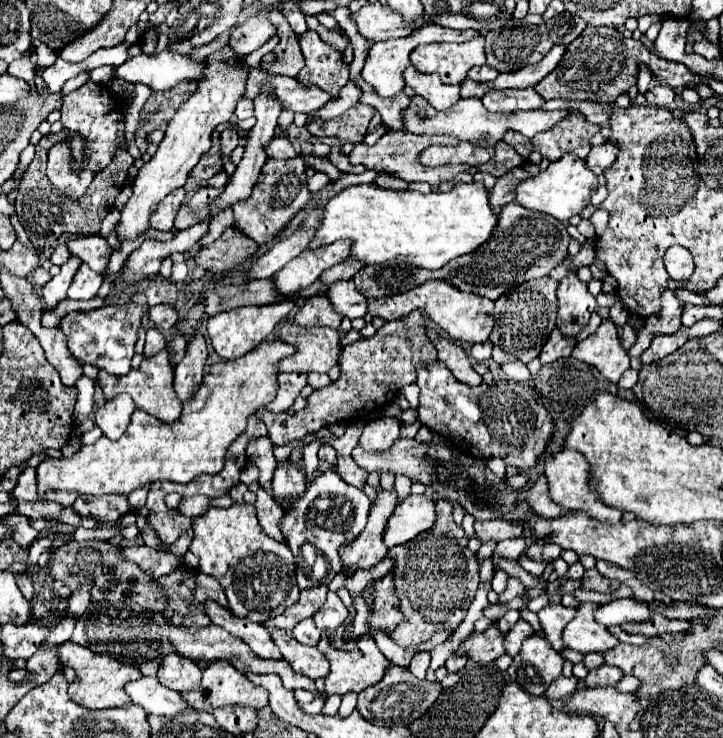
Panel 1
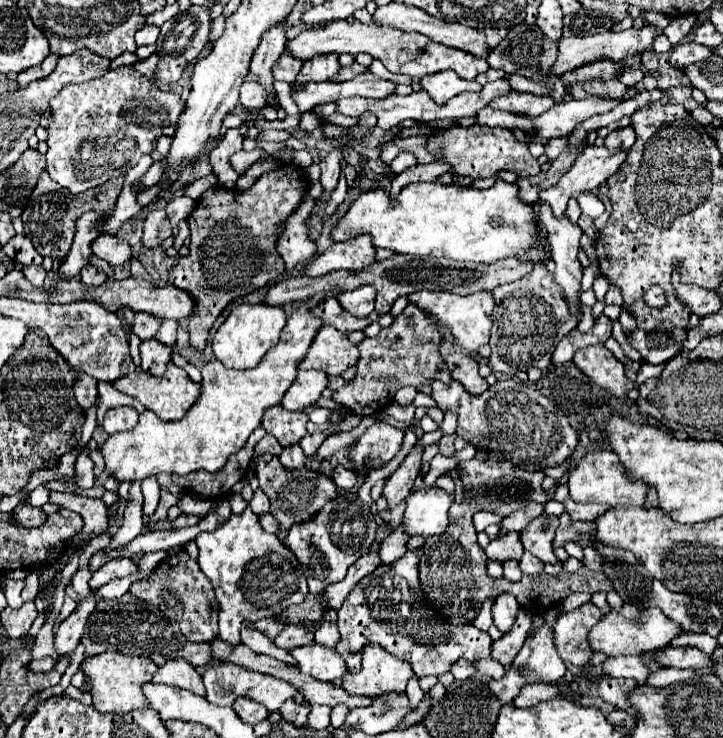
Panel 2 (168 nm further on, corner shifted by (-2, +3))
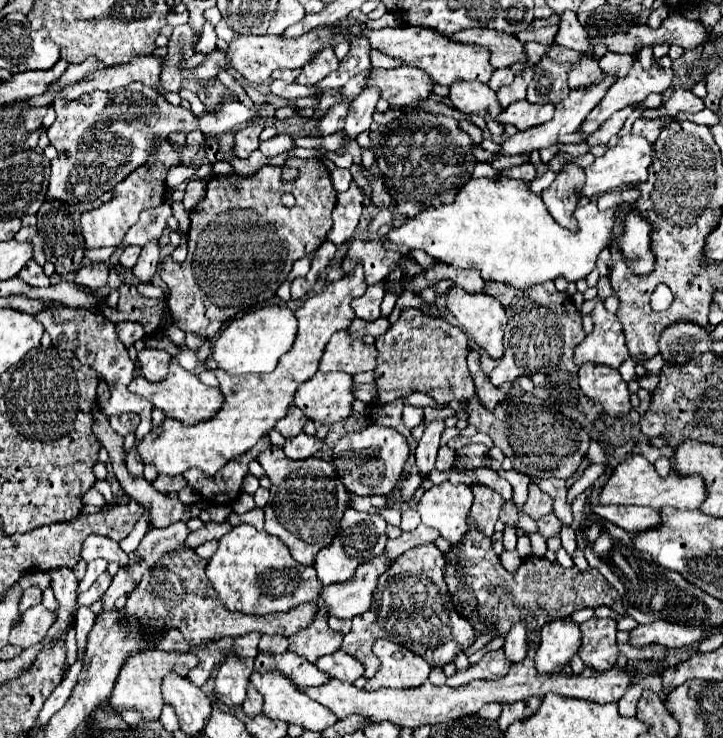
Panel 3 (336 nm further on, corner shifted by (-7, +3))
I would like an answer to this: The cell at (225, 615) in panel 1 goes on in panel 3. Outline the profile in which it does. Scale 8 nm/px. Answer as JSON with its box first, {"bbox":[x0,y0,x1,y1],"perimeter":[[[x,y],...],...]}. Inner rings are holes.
{"bbox":[255,651,331,687],"perimeter":[[[285,651],[281,655],[257,655],[255,657],[255,671],[257,673],[281,673],[297,687],[321,687],[325,685],[331,675],[319,671],[301,655]]]}

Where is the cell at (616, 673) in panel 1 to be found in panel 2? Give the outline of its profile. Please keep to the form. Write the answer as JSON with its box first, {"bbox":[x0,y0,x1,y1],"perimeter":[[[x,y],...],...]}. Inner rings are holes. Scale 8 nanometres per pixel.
{"bbox":[598,675,638,715],"perimeter":[[[602,675],[598,681],[598,695],[606,701],[616,705],[616,709],[624,709],[628,715],[634,715],[630,703],[626,703],[626,691],[634,689],[638,683],[634,679],[616,679],[610,675]]]}

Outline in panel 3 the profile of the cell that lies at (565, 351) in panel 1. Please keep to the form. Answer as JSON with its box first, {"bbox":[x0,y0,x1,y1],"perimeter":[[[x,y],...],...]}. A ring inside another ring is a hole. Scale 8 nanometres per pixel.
{"bbox":[575,303,629,369],"perimeter":[[[597,303],[593,311],[601,311],[601,317],[593,317],[593,333],[587,335],[579,347],[575,347],[575,363],[593,363],[619,369],[629,355],[623,333],[613,331],[613,325],[619,325],[619,319],[617,315],[607,313],[601,303]]]}

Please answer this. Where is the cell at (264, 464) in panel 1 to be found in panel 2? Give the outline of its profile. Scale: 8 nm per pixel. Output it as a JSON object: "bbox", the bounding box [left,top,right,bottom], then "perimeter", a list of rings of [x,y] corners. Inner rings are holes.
{"bbox":[254,453,336,535],"perimeter":[[[272,453],[256,455],[254,469],[256,469],[256,477],[260,481],[260,489],[268,495],[268,499],[272,503],[270,513],[278,519],[278,523],[282,523],[282,527],[280,527],[282,535],[286,535],[286,527],[290,527],[290,523],[300,523],[300,521],[310,519],[310,515],[314,515],[314,511],[318,511],[318,507],[322,507],[322,503],[326,503],[326,499],[334,499],[334,495],[336,495],[336,485],[332,483],[330,477],[324,477],[308,467],[302,467],[302,473],[286,471],[284,467],[280,467],[278,457]]]}

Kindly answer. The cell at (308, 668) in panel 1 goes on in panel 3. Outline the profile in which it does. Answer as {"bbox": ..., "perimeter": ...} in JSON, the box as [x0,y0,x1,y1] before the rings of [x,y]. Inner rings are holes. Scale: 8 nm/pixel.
{"bbox":[317,649,365,683],"perimeter":[[[341,649],[319,659],[317,667],[321,671],[331,673],[333,677],[337,677],[341,681],[347,681],[347,683],[353,683],[355,679],[359,679],[365,673],[365,665]]]}

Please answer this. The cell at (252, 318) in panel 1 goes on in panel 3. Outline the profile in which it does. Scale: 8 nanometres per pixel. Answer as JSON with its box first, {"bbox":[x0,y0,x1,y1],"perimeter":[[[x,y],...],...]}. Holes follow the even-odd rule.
{"bbox":[213,305,297,375],"perimeter":[[[265,305],[233,319],[225,327],[225,331],[215,341],[213,359],[217,361],[219,369],[227,371],[229,375],[271,373],[277,367],[281,355],[285,355],[293,347],[295,335],[297,335],[297,319],[293,311],[289,307]]]}

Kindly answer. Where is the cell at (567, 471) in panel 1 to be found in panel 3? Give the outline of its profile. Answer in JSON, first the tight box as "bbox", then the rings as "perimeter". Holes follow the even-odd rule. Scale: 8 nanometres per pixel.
{"bbox":[599,455,707,509],"perimeter":[[[631,455],[621,465],[615,467],[613,475],[605,483],[599,501],[601,505],[647,505],[653,509],[675,507],[675,509],[699,509],[707,497],[703,479],[683,477],[677,473],[669,473],[667,477],[659,477],[655,467],[643,455]]]}

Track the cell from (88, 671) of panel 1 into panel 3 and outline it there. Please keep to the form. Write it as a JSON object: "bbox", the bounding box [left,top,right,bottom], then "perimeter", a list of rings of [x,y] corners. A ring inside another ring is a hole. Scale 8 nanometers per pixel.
{"bbox":[109,651,199,719],"perimeter":[[[147,651],[147,655],[135,655],[131,659],[127,659],[127,663],[123,665],[115,689],[109,697],[111,707],[115,707],[117,711],[125,711],[125,709],[135,709],[141,711],[147,719],[159,719],[161,709],[165,705],[163,695],[161,695],[161,681],[167,673],[177,673],[181,677],[187,677],[187,673],[197,667],[199,659],[193,653],[175,653],[175,651]]]}

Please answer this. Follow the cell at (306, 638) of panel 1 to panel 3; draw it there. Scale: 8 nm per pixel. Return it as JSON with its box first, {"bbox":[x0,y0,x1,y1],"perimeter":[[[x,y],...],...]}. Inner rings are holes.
{"bbox":[257,635,287,655],"perimeter":[[[263,635],[259,645],[257,645],[257,651],[267,653],[267,655],[285,653],[287,651],[287,639],[281,635]]]}

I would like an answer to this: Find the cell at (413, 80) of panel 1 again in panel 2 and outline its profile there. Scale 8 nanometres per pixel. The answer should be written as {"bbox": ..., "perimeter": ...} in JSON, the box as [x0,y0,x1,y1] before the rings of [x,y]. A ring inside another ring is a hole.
{"bbox":[420,71,482,105],"perimeter":[[[442,71],[442,73],[420,77],[420,87],[438,105],[444,105],[448,99],[452,99],[464,91],[480,91],[482,89],[482,85],[478,85],[476,81],[458,79],[458,75],[454,75],[454,71]]]}

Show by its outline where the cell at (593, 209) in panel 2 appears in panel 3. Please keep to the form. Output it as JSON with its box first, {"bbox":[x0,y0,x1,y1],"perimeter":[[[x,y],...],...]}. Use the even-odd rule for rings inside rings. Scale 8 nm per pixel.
{"bbox":[387,175,655,289],"perimeter":[[[505,175],[499,181],[481,177],[481,179],[471,179],[471,183],[467,183],[467,187],[459,191],[459,197],[455,197],[453,205],[443,205],[437,209],[431,207],[427,211],[421,211],[415,219],[407,219],[399,229],[393,229],[387,237],[391,243],[405,245],[407,249],[421,249],[441,263],[447,263],[459,269],[471,269],[471,267],[479,269],[485,281],[499,281],[515,289],[527,289],[531,285],[555,281],[559,277],[563,277],[567,283],[577,283],[579,279],[585,279],[595,269],[597,255],[603,249],[613,249],[613,247],[617,247],[623,253],[627,267],[635,275],[647,275],[653,271],[655,267],[655,255],[651,251],[653,227],[647,219],[639,215],[639,209],[635,203],[621,203],[607,211],[599,211],[595,203],[589,203],[585,207],[577,207],[573,217],[577,221],[577,231],[561,227],[551,217],[541,197],[533,193],[525,181],[509,179]],[[621,211],[625,213],[623,231],[621,235],[615,235],[615,223]]]}

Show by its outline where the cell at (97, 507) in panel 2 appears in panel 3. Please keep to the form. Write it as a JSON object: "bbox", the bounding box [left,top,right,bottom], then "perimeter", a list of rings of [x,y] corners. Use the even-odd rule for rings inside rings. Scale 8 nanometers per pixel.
{"bbox":[81,535,129,569],"perimeter":[[[99,535],[87,537],[87,541],[83,543],[83,549],[81,549],[81,557],[85,561],[93,561],[93,559],[105,559],[109,563],[115,561],[121,569],[129,565],[129,557],[121,551],[119,543],[115,543],[111,539],[103,539]]]}

